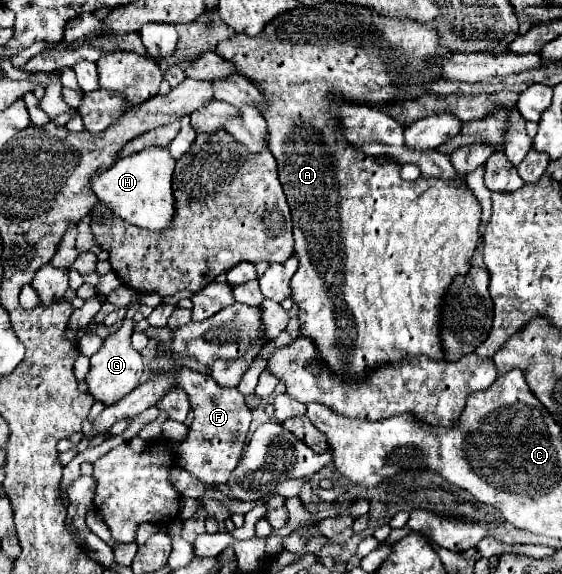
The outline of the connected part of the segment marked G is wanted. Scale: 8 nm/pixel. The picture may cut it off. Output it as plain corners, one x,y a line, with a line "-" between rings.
125,319
123,327
117,329
113,335
105,337
101,349
91,357
91,369
85,377
85,383
89,387
89,393
97,401
103,401
105,405
117,403
123,395
131,393
139,385
139,379
143,375
143,357
131,345
131,335
133,335
133,321

